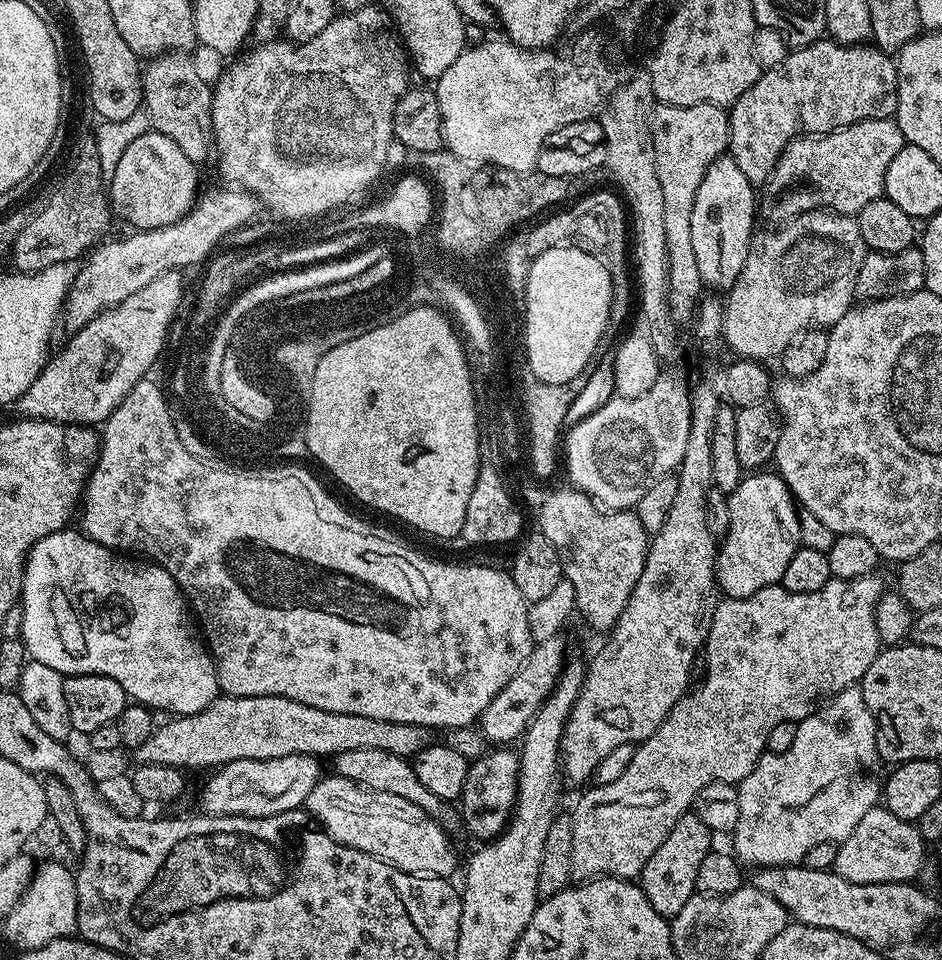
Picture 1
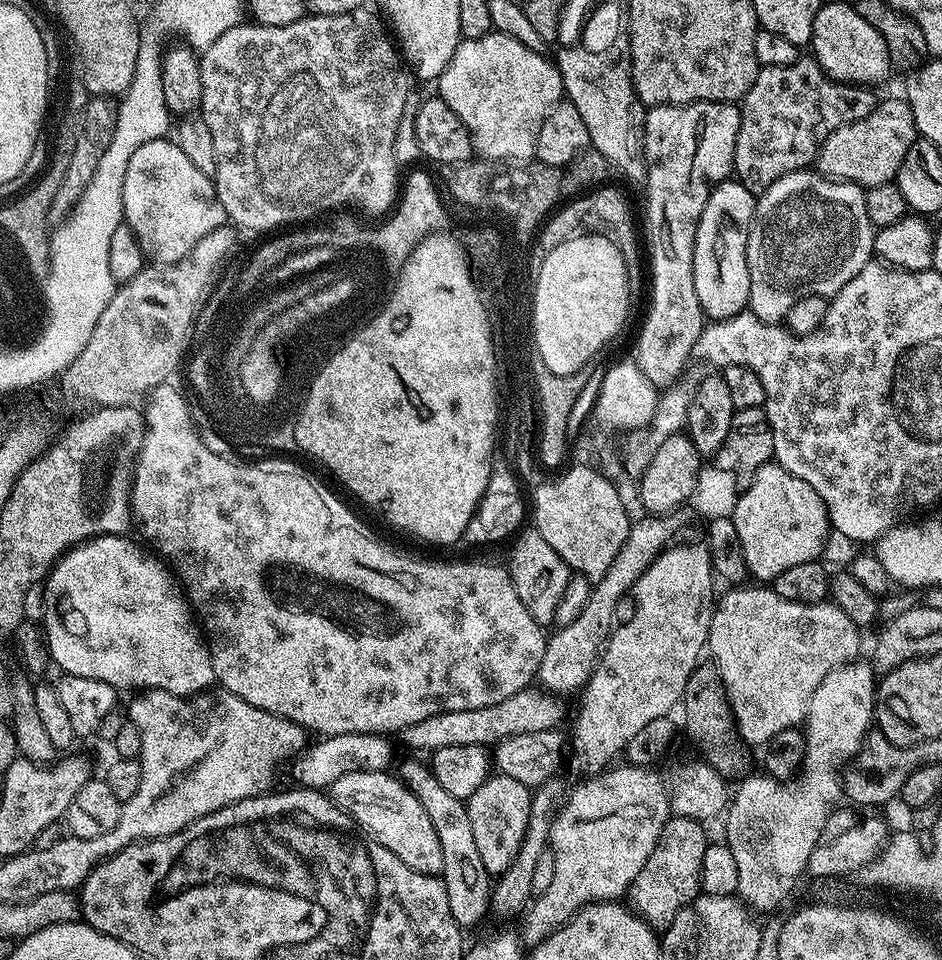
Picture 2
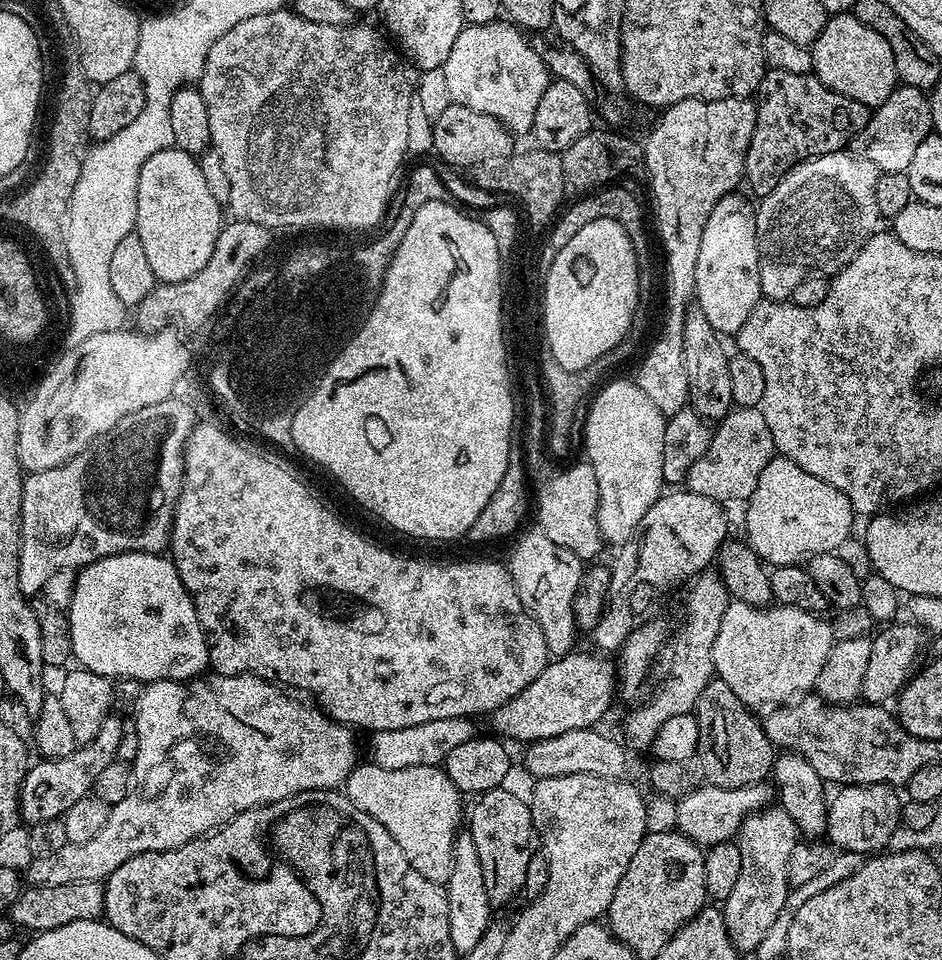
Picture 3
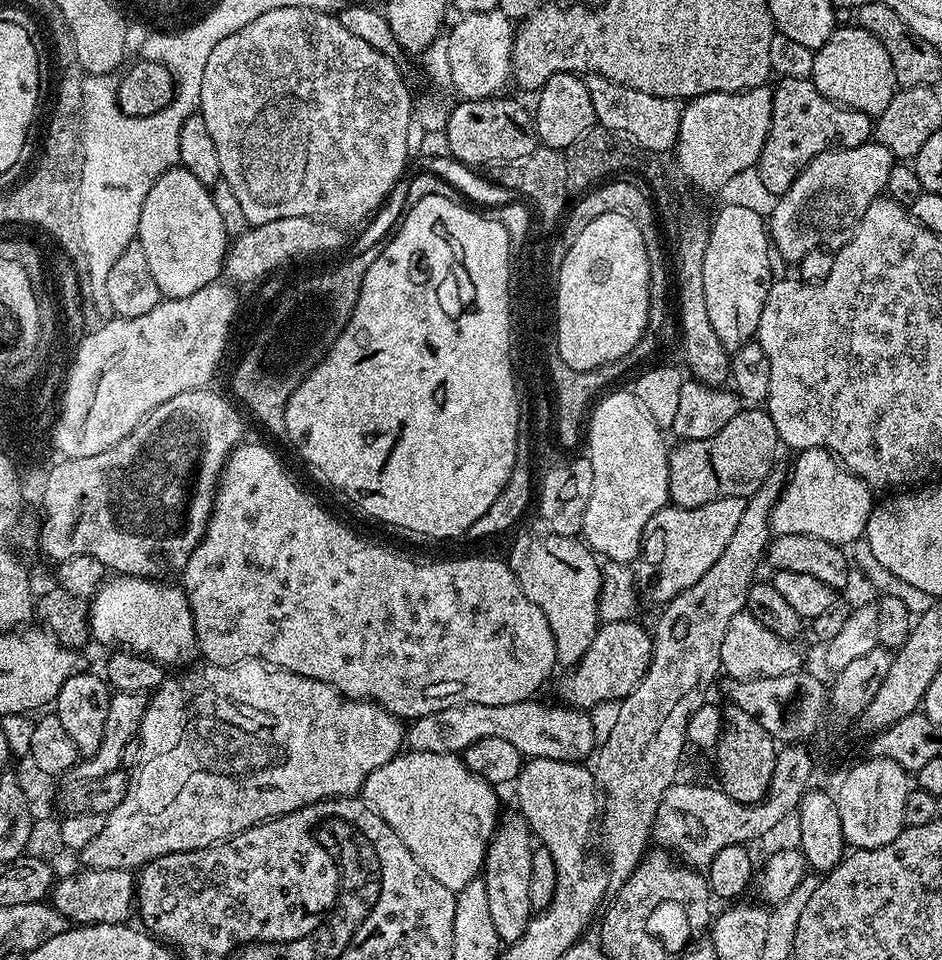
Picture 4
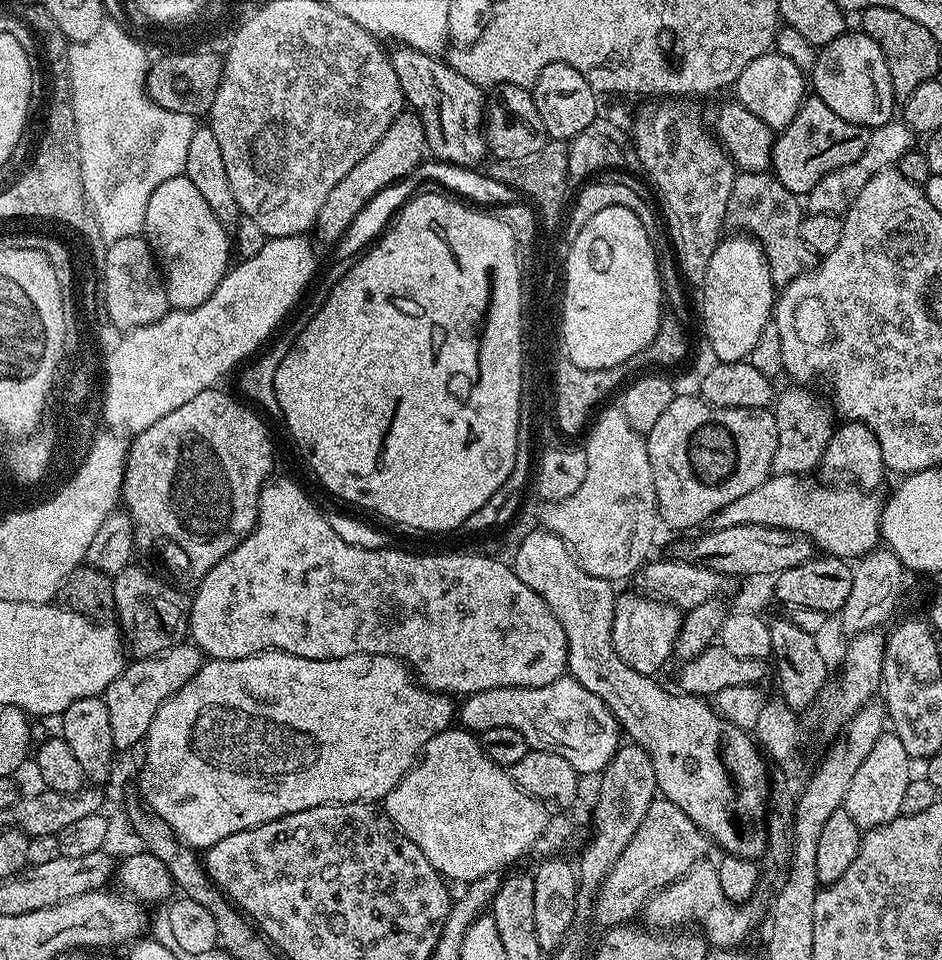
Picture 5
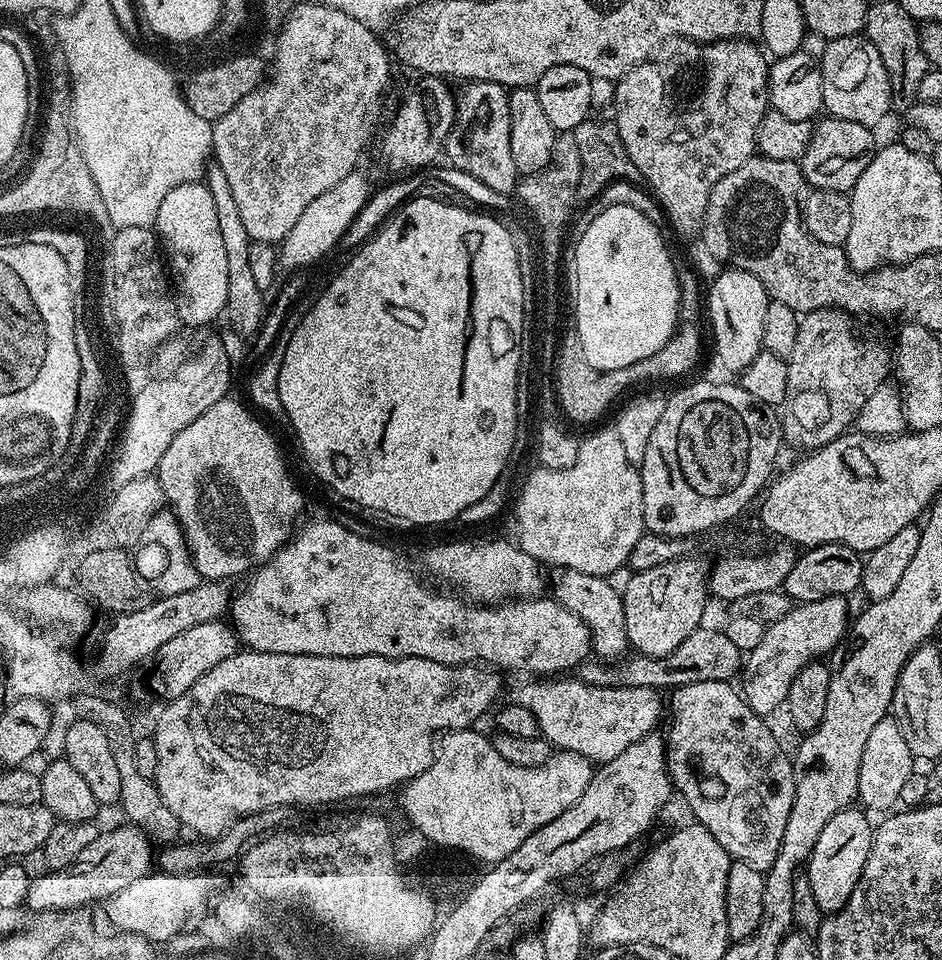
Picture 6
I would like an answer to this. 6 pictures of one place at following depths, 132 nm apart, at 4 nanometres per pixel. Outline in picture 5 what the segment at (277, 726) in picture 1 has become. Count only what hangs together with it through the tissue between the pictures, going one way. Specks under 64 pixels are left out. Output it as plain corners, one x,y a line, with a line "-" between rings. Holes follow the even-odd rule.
635,591
617,595
612,613
612,641
614,650
626,666
638,670
643,676
652,676
667,662
673,659
676,651
676,639
680,633
681,609
668,604
665,600
656,600
647,594

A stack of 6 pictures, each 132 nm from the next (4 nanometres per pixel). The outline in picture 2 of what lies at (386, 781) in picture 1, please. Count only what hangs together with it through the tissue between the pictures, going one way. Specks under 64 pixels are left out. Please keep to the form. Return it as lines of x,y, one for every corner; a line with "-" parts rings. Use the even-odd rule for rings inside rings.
423,759
404,760
400,764
398,778
405,788
422,802
422,810
426,810
426,815
430,822
434,822
434,834
438,834
438,842
442,846
442,866
444,867
442,879
446,886
446,898
450,898
450,910
454,918
460,923
461,929
468,930
471,924
476,923
490,908
492,899
493,881
482,866
482,857
478,854
478,846
474,839
474,830
470,826
470,814
468,805
461,797
449,794
440,783
438,778
434,778
431,767
424,764

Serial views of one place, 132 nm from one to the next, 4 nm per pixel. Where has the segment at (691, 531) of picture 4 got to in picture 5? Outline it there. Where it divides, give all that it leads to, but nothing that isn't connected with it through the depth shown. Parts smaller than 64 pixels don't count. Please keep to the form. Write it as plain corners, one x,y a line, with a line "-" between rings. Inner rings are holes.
807,475
768,477
750,494
734,498
730,506
722,506
712,517
712,528
728,526
746,526
761,524
771,528
788,528
800,532
812,541
821,553
839,556
849,562
864,556
877,547
880,535
881,497
876,494
864,494
861,500
848,504
848,500
836,488
827,488
824,484
815,484

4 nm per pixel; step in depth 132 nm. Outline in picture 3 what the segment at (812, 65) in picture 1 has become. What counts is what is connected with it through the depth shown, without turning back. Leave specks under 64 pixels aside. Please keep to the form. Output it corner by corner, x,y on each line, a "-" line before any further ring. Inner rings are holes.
778,69
765,71
758,96
761,96
761,100
756,104
754,134
746,150
744,180
760,198
770,194
770,190
778,186
780,179
795,164
801,164
803,160
815,156
825,156
831,152
847,149
855,141
857,134
864,129
870,115
870,110
865,104
854,102
854,98
846,98
846,94
838,94
830,90
830,86
826,86
814,74
790,74

